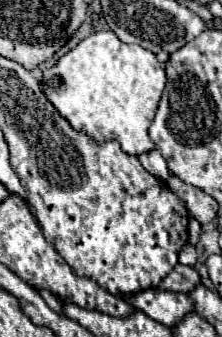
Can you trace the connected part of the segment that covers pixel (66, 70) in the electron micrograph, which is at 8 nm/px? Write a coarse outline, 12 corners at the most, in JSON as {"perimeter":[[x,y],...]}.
{"perimeter":[[94,31],[42,71],[54,109],[128,155],[166,75],[156,55]]}

